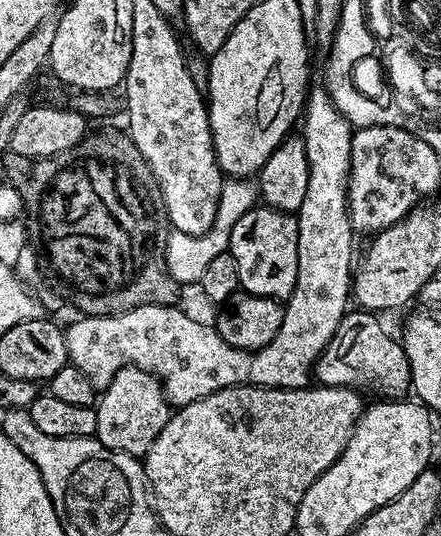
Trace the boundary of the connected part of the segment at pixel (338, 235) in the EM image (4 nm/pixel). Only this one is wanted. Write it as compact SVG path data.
M322 83L310 85L305 111L301 116L301 128L302 124L301 135L309 158L309 186L305 190L305 202L301 202L297 213L297 282L293 294L285 301L277 338L256 352L241 350L237 346L229 346L229 342L225 342L225 338L221 338L221 334L210 323L202 324L189 313L182 312L179 306L169 304L137 306L116 316L83 314L78 317L80 320L66 325L67 359L77 366L77 370L84 372L85 378L89 378L97 390L108 388L120 370L132 366L152 372L163 385L163 393L167 395L168 401L175 406L197 402L217 390L235 388L238 384L252 384L255 388L306 388L312 383L317 358L325 346L329 346L329 338L333 338L333 330L337 330L341 318L349 311L349 301L352 299L353 229L347 209L347 183L351 169L353 127L341 114L341 110L337 110Z

